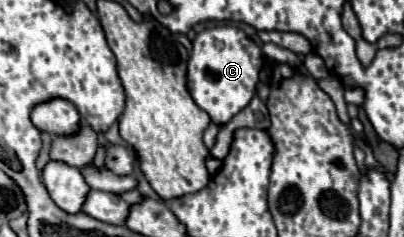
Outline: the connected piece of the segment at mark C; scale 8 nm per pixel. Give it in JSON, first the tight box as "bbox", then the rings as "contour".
{"bbox":[188,27,264,125],"contour":[[[216,27],[206,29],[196,35],[188,61],[188,87],[192,99],[202,107],[216,125],[226,125],[238,111],[242,111],[258,83],[258,73],[264,65],[264,55],[256,43],[252,43],[246,33],[238,27]]]}

